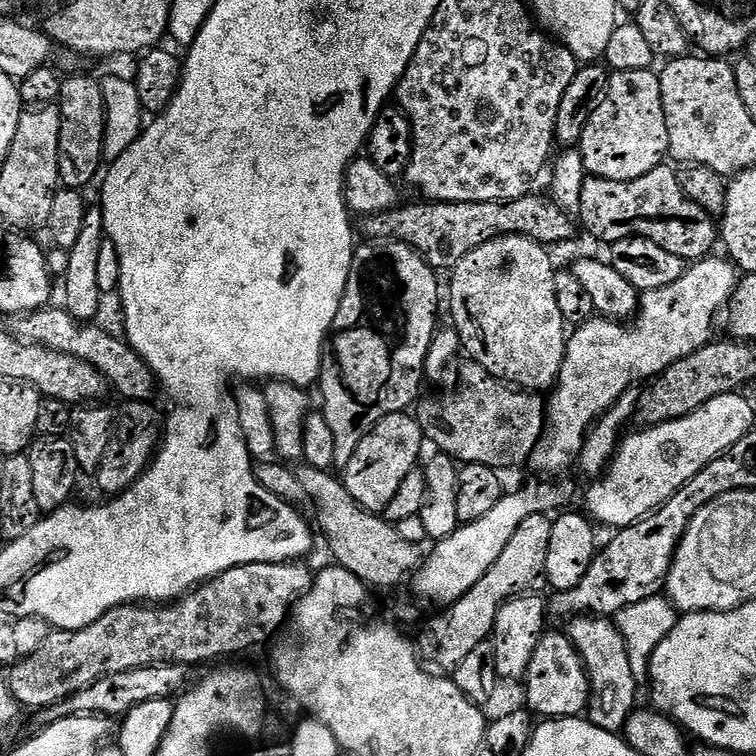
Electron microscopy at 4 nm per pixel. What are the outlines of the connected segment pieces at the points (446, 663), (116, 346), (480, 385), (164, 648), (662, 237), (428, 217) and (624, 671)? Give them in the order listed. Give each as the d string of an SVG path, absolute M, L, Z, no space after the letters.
M530 514L530 518L525 518L518 525L518 530L514 530L514 535L511 536L509 544L502 549L502 555L494 561L494 566L490 566L490 570L486 570L486 574L482 574L482 578L478 578L478 582L474 582L474 586L470 586L470 590L466 590L466 594L462 594L462 598L458 598L443 610L437 611L440 612L437 616L430 617L421 626L418 652L433 669L444 674L455 673L456 668L462 666L462 661L476 647L489 643L490 637L496 630L496 619L504 604L507 604L510 600L515 600L517 596L527 596L540 590L540 587L542 589L545 587L546 554L550 551L552 522L553 517L551 515Z
M49 306L36 312L23 313L11 321L10 331L13 337L24 343L37 344L56 353L64 353L76 360L86 361L104 376L105 381L121 392L125 401L151 401L158 392L158 381L146 366L146 362L129 347L127 339L114 337L92 322L74 319L63 307Z
M483 363L468 364L460 372L460 385L445 396L432 396L429 400L421 399L415 405L414 415L420 422L420 429L425 437L437 444L439 451L452 457L461 465L481 464L497 470L516 468L519 464L527 465L532 458L534 446L544 432L546 400L543 395L531 390L521 390L503 380L497 380L485 370Z
M304 562L243 564L218 574L213 580L193 588L188 595L163 606L124 604L121 608L110 610L102 618L98 618L98 622L82 630L49 631L46 642L42 642L42 646L38 646L34 654L11 665L7 673L8 689L16 703L25 709L43 710L70 698L78 690L86 690L86 686L98 682L98 678L105 674L122 674L122 670L155 664L211 665L213 662L223 661L220 660L223 656L248 652L251 648L266 643L268 639L271 641L285 627L292 607L312 589L313 579L313 569L308 569Z
M661 166L626 182L588 176L581 190L578 220L596 240L605 240L611 246L620 239L641 236L657 243L663 250L677 255L685 262L711 257L712 247L718 244L718 224L698 202L690 202L680 185L675 167Z
M529 194L517 200L495 200L477 204L404 202L391 208L389 212L379 212L377 216L367 217L363 221L364 232L368 235L365 237L402 242L437 270L455 268L463 256L470 254L470 250L478 250L478 246L490 242L495 236L525 236L545 246L553 246L552 244L558 243L559 240L570 239L577 228L573 217L547 195L536 195Z
M591 614L573 616L567 621L566 635L578 650L584 668L588 672L588 707L586 719L607 732L619 733L626 726L632 712L637 711L634 670L630 670L630 654L626 654L626 642L618 630L615 619Z

